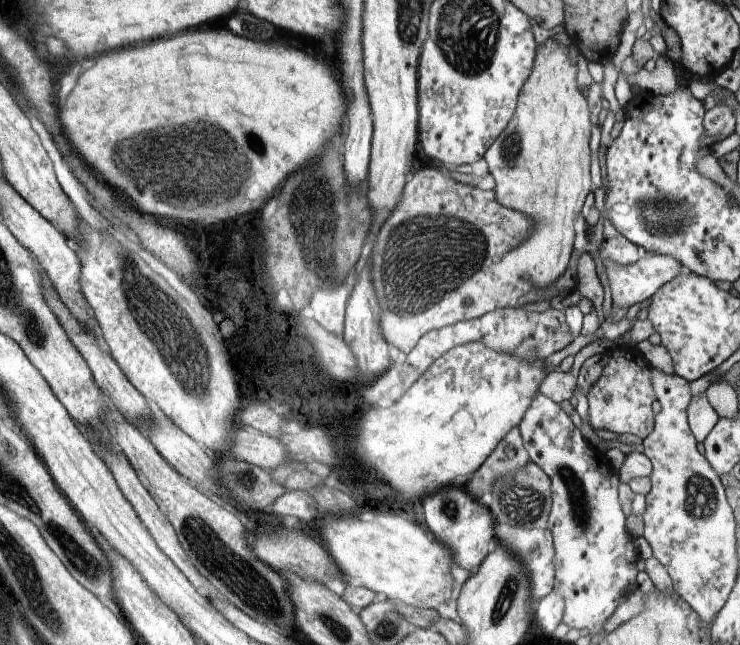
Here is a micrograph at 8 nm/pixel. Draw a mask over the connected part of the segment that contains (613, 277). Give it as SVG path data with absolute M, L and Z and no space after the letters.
M669 254L645 256L644 259L637 262L637 264L627 266L621 266L621 264L613 262L613 260L607 260L607 262L603 263L608 282L610 283L612 304L615 304L615 306L619 306L619 308L631 308L631 306L635 306L635 304L651 298L665 284L675 280L683 271L687 271L686 267L677 258L673 258Z

